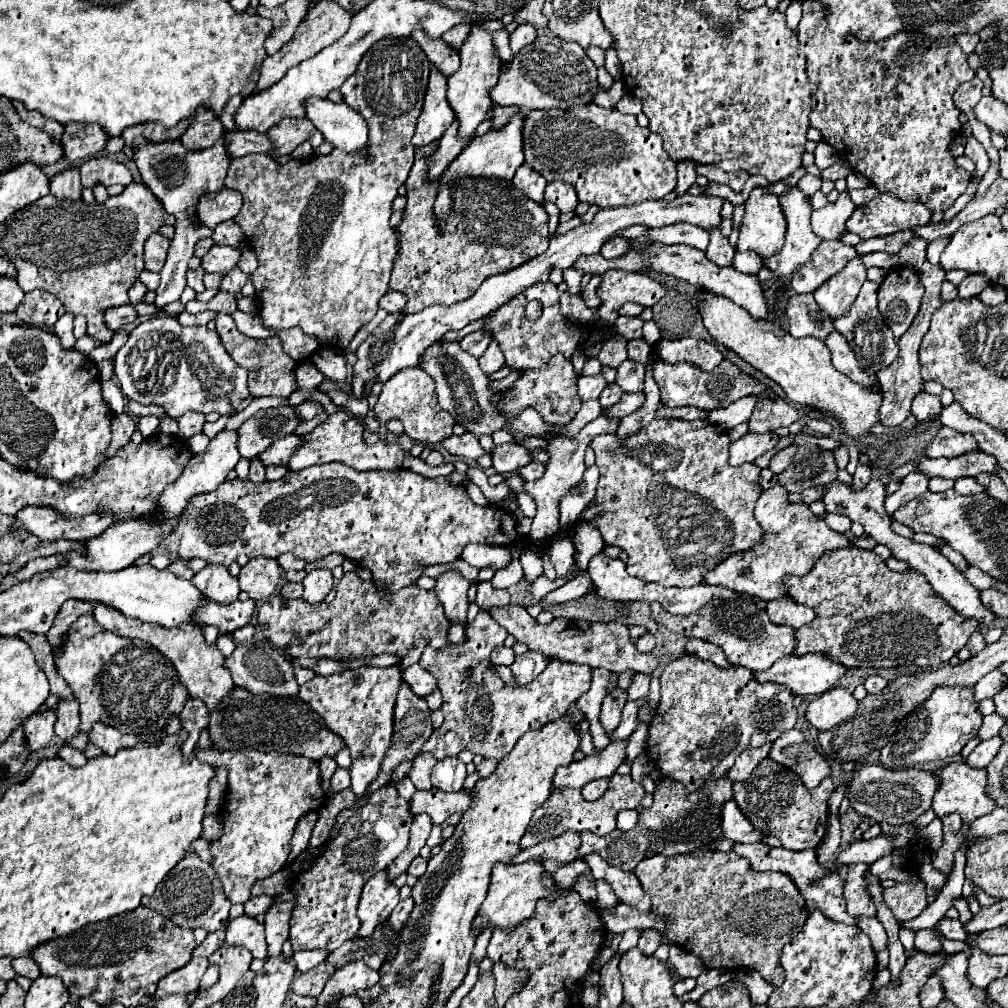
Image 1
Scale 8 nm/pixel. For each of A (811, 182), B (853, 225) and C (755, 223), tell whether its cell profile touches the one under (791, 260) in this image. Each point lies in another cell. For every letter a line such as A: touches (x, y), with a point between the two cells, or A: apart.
A: touches (803, 191)
B: apart
C: touches (785, 229)

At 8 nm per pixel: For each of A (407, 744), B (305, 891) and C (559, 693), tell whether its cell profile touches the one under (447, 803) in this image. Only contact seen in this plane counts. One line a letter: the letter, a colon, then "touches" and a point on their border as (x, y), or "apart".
A: apart
B: touches (408, 810)
C: touches (424, 789)

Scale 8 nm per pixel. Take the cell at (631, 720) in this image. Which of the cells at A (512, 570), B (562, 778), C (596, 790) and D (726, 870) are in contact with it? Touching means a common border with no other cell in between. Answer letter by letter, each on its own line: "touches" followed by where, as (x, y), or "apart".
A: apart
B: touches (619, 740)
C: apart
D: apart

